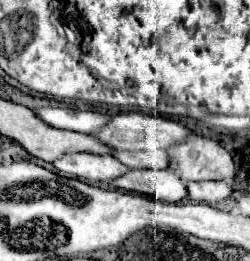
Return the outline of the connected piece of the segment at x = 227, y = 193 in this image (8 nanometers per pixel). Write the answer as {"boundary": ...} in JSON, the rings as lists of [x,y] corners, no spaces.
{"boundary":[[[187,182],[189,198],[195,202],[205,202],[205,204],[217,204],[221,200],[229,200],[233,196],[233,188],[223,182]]]}

